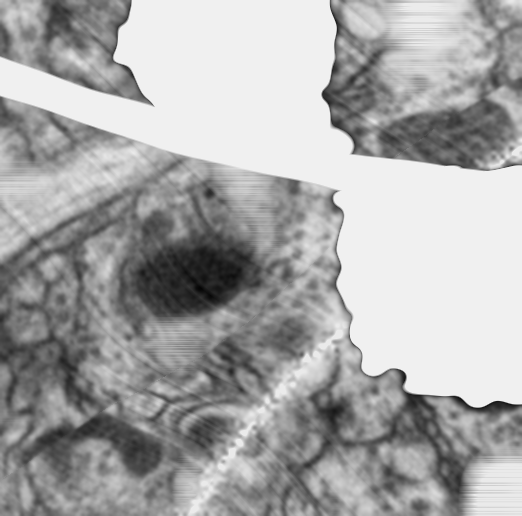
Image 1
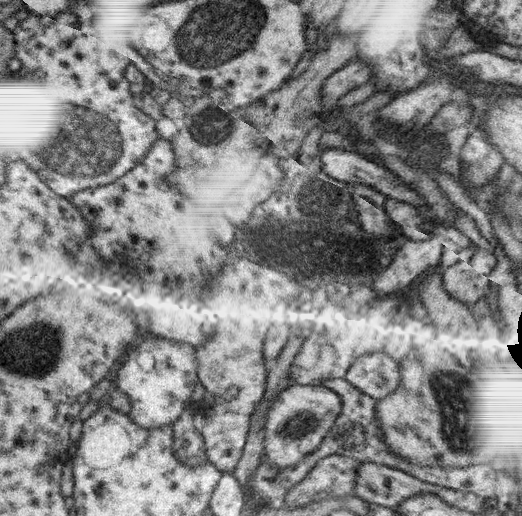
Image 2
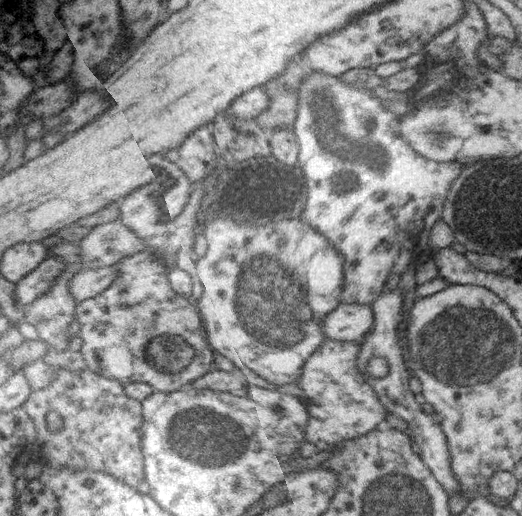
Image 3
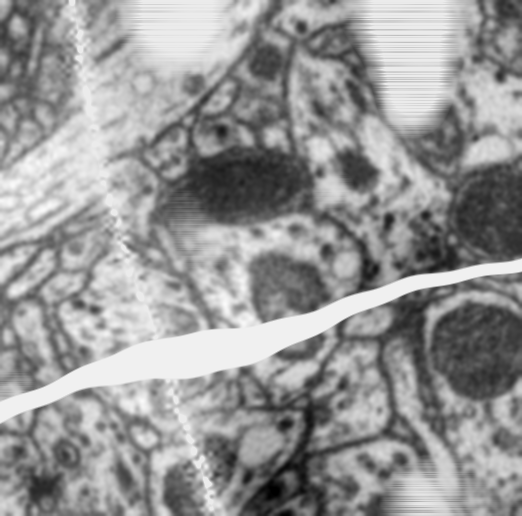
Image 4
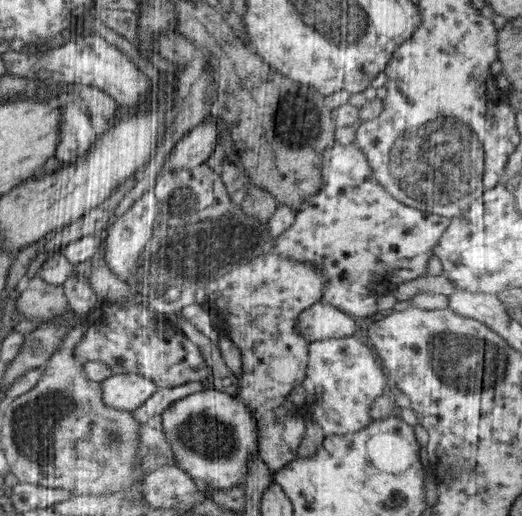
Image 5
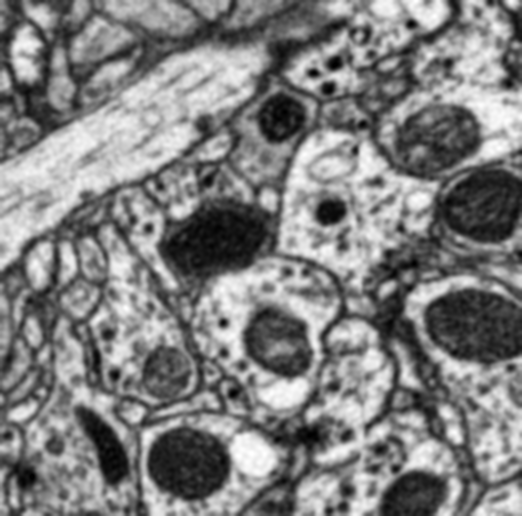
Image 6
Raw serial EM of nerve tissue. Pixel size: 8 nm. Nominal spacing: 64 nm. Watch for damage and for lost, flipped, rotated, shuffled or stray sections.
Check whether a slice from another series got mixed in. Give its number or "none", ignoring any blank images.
none

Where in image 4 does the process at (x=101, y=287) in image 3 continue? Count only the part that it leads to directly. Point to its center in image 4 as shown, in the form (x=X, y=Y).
(x=61, y=285)

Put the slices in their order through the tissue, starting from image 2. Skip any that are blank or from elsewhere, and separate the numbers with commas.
2, 5, 1, 6, 4, 3

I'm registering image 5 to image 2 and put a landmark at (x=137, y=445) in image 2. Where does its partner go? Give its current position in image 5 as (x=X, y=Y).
(x=360, y=448)

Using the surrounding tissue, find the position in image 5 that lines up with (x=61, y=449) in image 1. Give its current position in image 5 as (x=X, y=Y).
(x=37, y=425)

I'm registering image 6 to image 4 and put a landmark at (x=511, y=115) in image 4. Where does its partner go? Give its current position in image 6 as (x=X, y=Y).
(x=519, y=121)

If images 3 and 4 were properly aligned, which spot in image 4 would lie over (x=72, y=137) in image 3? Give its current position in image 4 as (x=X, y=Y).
(x=62, y=124)

